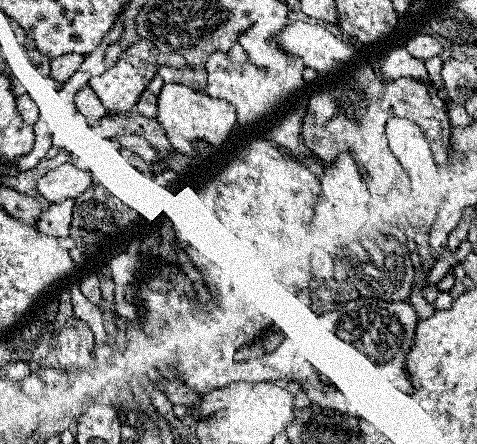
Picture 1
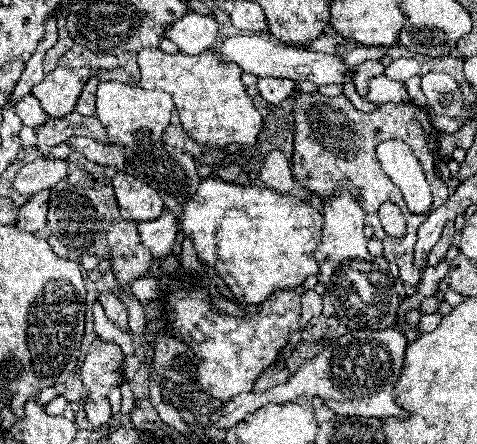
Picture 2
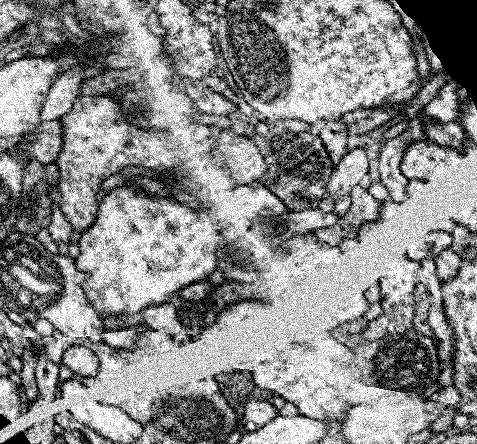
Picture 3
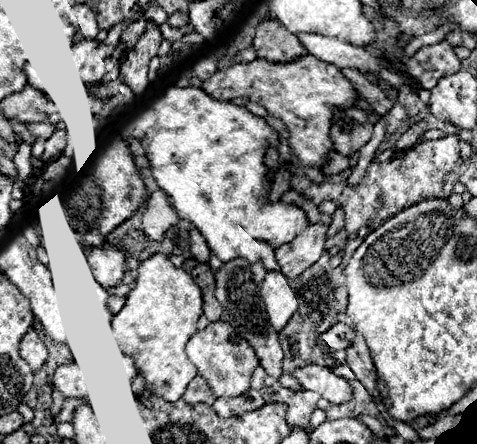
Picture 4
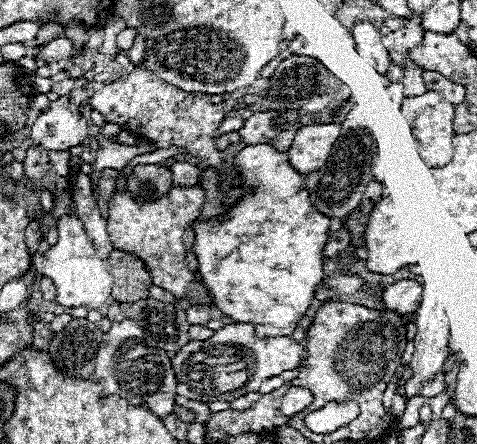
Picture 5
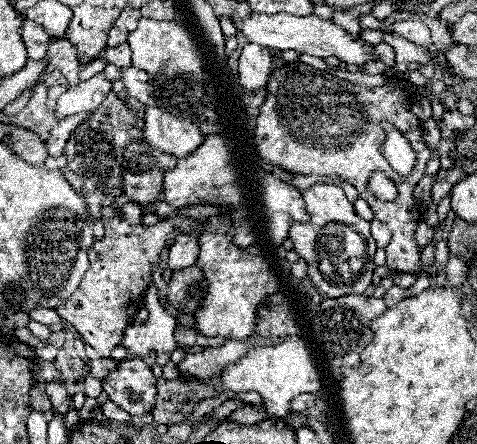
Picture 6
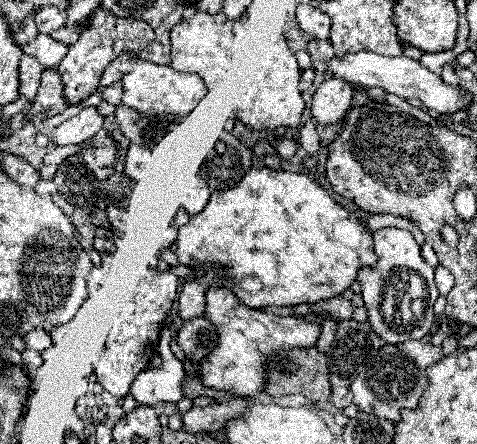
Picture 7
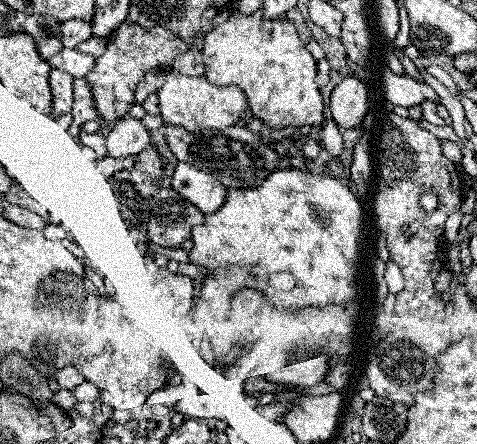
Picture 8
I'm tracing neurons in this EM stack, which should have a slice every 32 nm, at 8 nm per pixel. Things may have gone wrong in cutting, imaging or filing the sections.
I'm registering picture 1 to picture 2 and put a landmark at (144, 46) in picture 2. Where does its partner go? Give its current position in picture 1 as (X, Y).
(215, 49)

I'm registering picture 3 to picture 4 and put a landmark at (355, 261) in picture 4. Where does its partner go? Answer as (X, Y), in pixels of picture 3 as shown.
(263, 108)

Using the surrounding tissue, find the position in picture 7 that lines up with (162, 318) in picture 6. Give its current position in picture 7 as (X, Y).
(172, 366)

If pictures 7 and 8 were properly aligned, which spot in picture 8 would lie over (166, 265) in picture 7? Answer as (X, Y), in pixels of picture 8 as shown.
(179, 267)

